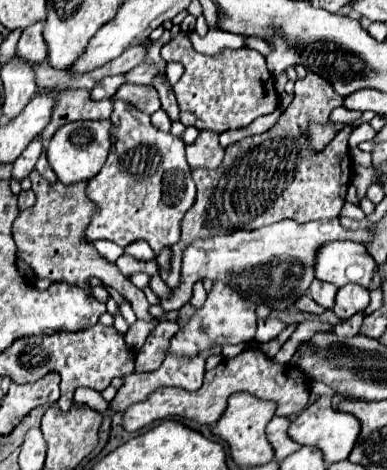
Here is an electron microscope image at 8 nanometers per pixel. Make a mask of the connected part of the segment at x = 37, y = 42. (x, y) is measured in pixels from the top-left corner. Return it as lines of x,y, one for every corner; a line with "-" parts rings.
36,23
36,27
28,27
28,31
22,31
16,47
16,57
28,63
42,63
46,59
42,27
44,27
42,23

